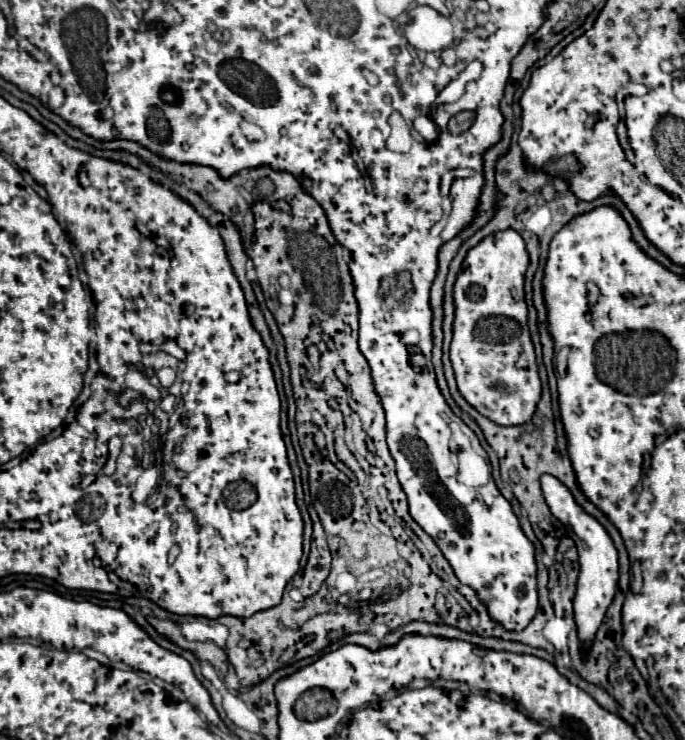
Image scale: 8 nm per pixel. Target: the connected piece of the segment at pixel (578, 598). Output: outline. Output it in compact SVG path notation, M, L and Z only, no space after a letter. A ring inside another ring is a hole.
M549 474L541 476L541 490L543 490L545 502L549 504L549 510L553 512L553 516L557 516L557 520L561 520L561 524L565 524L567 532L573 534L575 542L579 544L579 548L577 548L579 578L577 578L573 608L575 608L575 624L579 630L579 638L581 638L583 646L587 648L591 644L597 628L601 626L603 616L605 616L609 604L613 602L613 596L617 590L617 580L619 580L617 550L615 550L609 534L605 532L605 528L575 504L571 492L555 476L549 476Z

